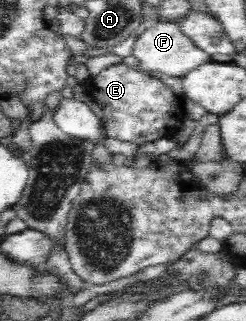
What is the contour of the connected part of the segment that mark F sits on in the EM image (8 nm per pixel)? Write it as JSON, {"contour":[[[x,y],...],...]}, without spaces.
{"contour":[[[154,20],[150,25],[147,25],[139,32],[133,44],[131,56],[137,58],[139,70],[160,72],[167,74],[167,76],[178,76],[181,78],[190,70],[211,60],[211,56],[195,44],[194,40],[187,33],[183,32],[181,22],[179,21],[163,22]]]}

